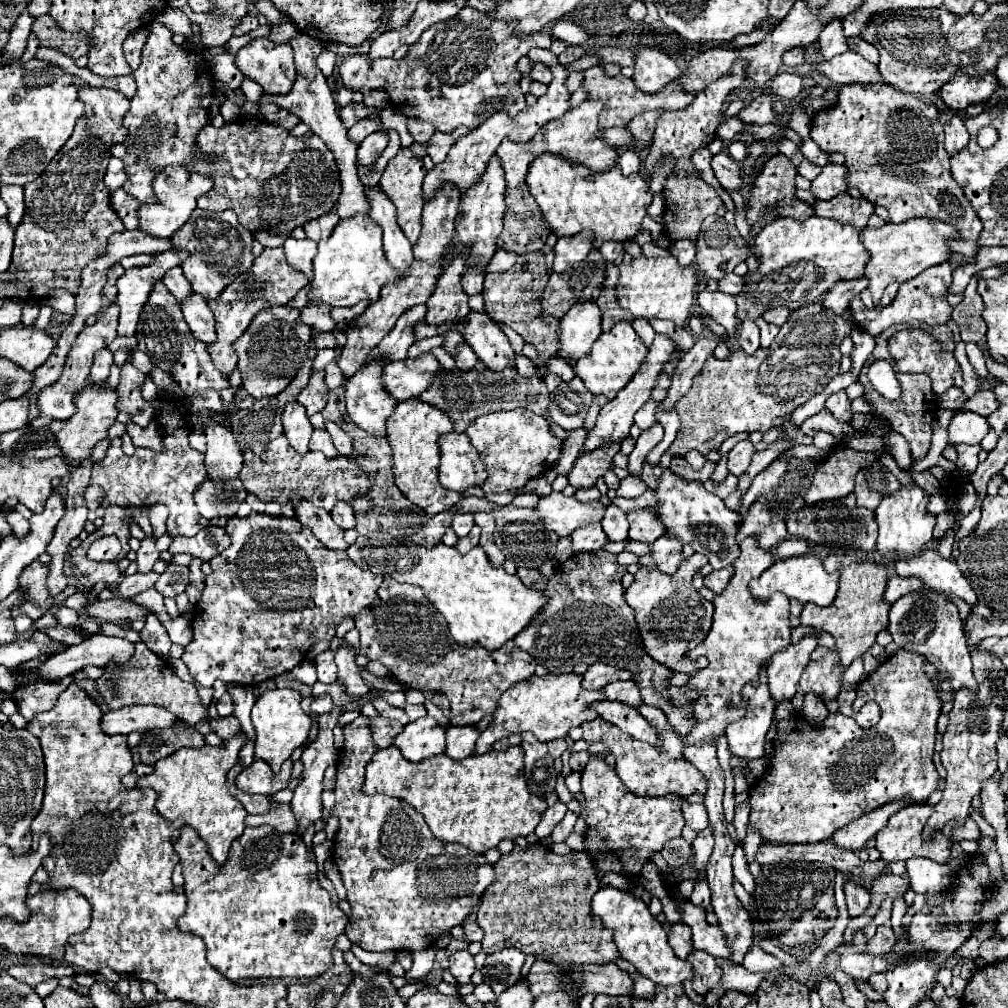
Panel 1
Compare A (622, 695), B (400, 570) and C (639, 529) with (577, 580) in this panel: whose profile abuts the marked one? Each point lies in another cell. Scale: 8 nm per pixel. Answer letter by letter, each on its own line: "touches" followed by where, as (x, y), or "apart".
A: touches (638, 689)
B: touches (538, 611)
C: apart

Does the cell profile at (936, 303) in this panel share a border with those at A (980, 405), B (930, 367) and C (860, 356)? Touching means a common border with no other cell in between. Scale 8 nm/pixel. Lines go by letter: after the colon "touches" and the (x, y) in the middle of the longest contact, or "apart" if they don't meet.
A: apart
B: touches (910, 325)
C: touches (867, 332)

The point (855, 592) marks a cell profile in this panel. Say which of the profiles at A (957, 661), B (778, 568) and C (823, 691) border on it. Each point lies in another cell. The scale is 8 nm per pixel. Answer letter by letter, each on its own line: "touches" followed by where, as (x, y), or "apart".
A: touches (887, 616)
B: touches (834, 597)
C: touches (838, 660)

